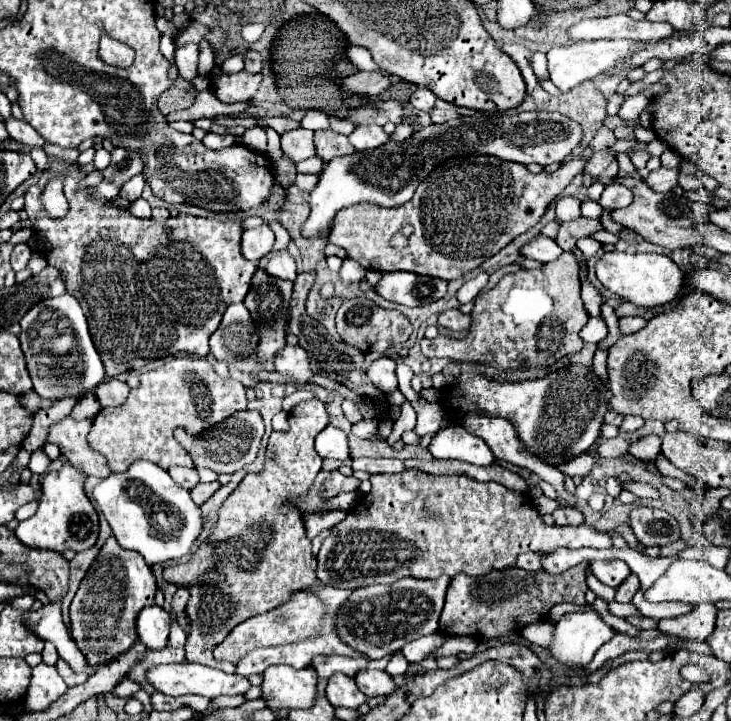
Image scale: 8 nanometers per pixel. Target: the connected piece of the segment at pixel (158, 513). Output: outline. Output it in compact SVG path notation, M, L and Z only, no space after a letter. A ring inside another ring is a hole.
M135 461L127 471L101 479L93 489L93 501L101 507L119 545L141 553L147 565L187 555L201 533L201 511L189 491L151 461Z

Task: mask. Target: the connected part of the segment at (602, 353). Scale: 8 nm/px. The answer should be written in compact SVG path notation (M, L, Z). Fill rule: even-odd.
M599 349L593 359L593 371L601 375L601 379L607 383L607 349Z

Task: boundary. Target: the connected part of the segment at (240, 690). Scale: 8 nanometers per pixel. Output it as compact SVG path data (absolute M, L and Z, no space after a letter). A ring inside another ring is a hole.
M189 661L155 665L145 673L145 677L163 695L189 695L189 693L193 693L193 695L203 695L203 697L213 699L219 695L243 695L251 687L251 683L241 675L227 675L219 669L211 669L211 667L189 663Z

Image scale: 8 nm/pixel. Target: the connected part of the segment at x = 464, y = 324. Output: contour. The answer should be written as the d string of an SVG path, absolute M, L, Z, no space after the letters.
M449 309L439 315L439 327L445 327L449 331L463 331L469 329L471 317L463 315L459 309Z

